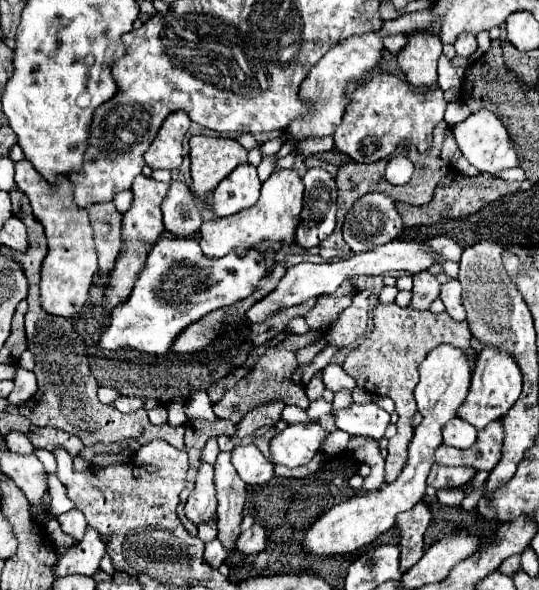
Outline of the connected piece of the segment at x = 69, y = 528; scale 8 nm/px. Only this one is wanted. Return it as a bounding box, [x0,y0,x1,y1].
[56,509,86,541]

